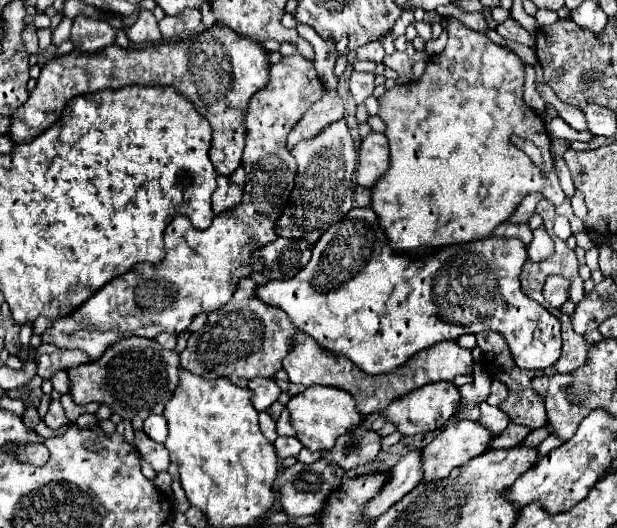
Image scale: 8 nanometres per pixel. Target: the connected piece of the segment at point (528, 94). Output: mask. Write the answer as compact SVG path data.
M525 66L525 102L537 112L537 114L543 114L545 112L545 102L543 98L539 96L539 92L535 90L535 70L533 66Z

